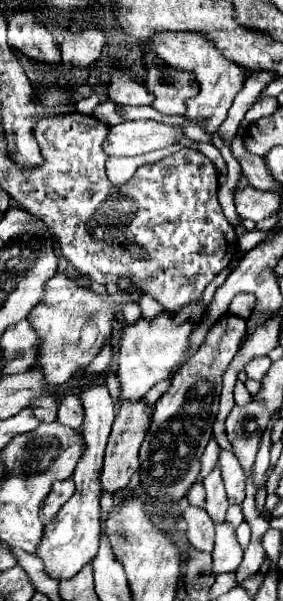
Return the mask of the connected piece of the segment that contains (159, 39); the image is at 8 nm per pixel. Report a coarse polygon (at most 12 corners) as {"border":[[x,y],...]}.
{"border":[[154,31],[146,51],[192,71],[186,117],[214,133],[248,69],[200,31]]}

